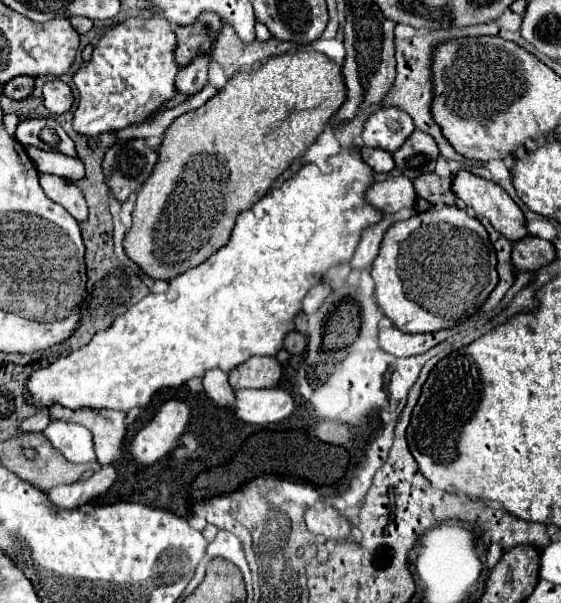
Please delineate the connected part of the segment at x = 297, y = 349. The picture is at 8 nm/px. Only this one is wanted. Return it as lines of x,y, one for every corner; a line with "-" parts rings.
291,332
291,336
285,338
285,350
289,354
303,354
305,348
307,348
307,338
303,334

